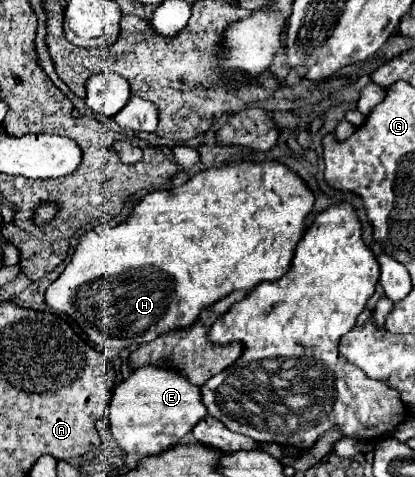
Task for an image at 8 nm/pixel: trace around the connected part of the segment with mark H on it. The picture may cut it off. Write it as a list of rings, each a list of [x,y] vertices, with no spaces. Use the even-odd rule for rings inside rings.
[[[234,162],[234,164],[226,164],[222,168],[208,168],[198,172],[194,178],[190,178],[188,182],[184,182],[182,186],[174,186],[168,190],[154,190],[150,194],[146,194],[136,208],[132,210],[132,214],[128,216],[126,222],[114,226],[114,228],[104,228],[104,226],[96,226],[92,230],[88,230],[76,246],[76,254],[70,260],[70,264],[64,268],[64,272],[46,288],[44,292],[44,302],[56,310],[56,312],[64,312],[68,314],[80,328],[82,332],[88,336],[90,344],[96,346],[100,352],[104,352],[106,356],[112,354],[112,348],[116,350],[132,350],[138,344],[146,344],[156,340],[160,334],[166,332],[176,332],[176,330],[184,330],[190,328],[200,312],[212,304],[216,304],[218,300],[222,300],[224,296],[228,296],[234,290],[254,290],[260,282],[266,280],[278,280],[280,276],[284,276],[290,268],[292,256],[294,256],[294,248],[300,242],[300,238],[304,236],[304,220],[308,216],[308,212],[314,206],[314,194],[310,192],[310,188],[304,184],[304,180],[300,176],[296,176],[292,170],[288,170],[282,164],[276,162]]]

